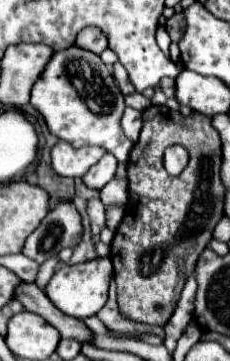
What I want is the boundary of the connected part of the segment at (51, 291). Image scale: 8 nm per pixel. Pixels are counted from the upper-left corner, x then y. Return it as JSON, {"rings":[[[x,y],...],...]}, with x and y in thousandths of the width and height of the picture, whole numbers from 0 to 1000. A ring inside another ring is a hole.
{"rings":[[[417,715],[365,731],[330,731],[330,737],[270,731],[217,770],[200,792],[200,814],[226,831],[226,842],[278,870],[322,875],[322,881],[383,881],[383,875],[426,870],[426,859],[461,842],[487,759],[496,759],[496,742],[487,742],[478,715]]]}

